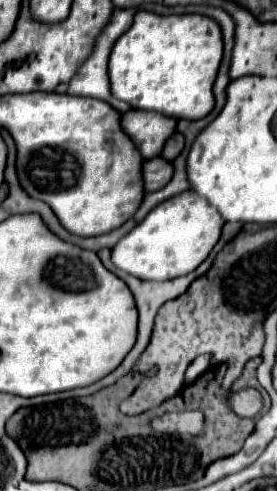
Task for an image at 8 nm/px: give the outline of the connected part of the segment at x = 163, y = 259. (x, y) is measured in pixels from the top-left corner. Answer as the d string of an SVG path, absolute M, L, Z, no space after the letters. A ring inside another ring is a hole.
M187 189L163 205L157 205L133 231L129 231L115 247L111 261L125 273L143 281L167 281L195 271L211 253L221 237L225 219L205 197Z

